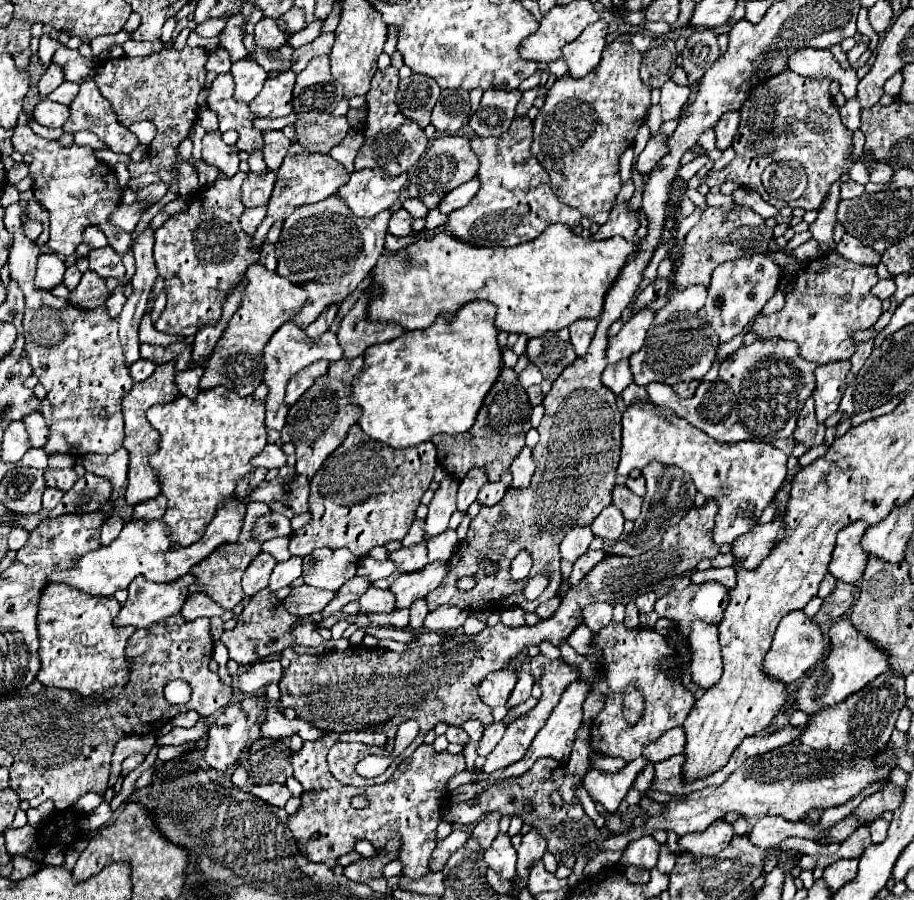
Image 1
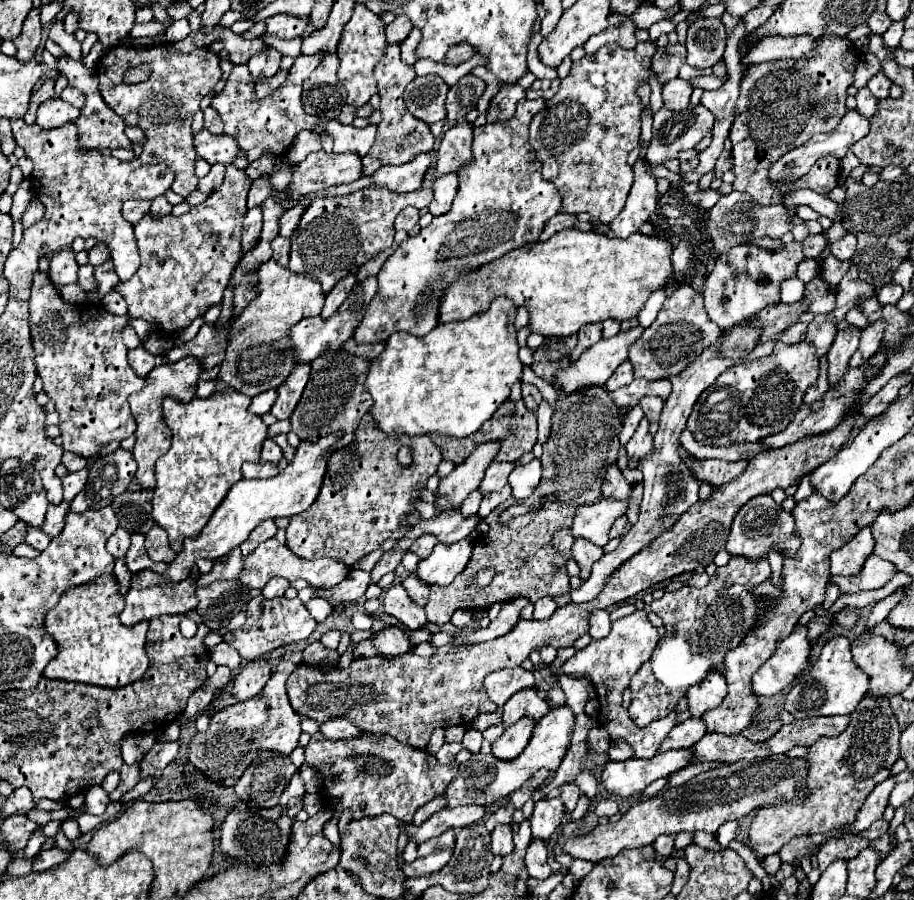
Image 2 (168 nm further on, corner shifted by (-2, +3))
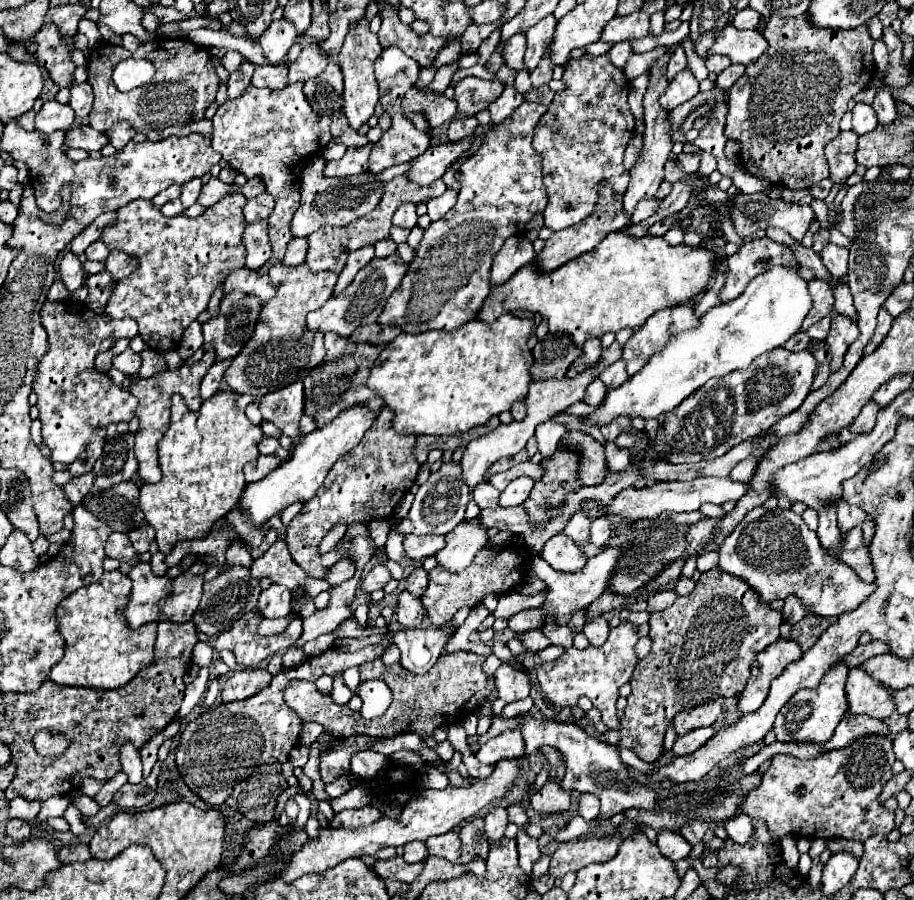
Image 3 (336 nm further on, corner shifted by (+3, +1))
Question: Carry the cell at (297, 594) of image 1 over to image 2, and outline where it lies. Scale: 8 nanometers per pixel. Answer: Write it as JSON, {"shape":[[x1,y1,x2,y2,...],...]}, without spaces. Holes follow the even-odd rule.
{"shape":[[352,570,338,586,334,588,328,588,328,590,314,590,314,588,302,588,298,592,298,598,306,604,312,596,318,596,318,598,324,598,328,600,330,604,336,604,336,602,354,602,358,600,360,596,364,596,366,588,372,584,372,578,370,578,370,572,362,572,362,570]]}

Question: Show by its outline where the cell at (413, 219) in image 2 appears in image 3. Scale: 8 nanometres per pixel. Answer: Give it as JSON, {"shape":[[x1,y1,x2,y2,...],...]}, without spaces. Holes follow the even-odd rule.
{"shape":[[403,204,399,210,393,214,393,224,403,226,403,228,413,228,417,224,417,214,413,204]]}

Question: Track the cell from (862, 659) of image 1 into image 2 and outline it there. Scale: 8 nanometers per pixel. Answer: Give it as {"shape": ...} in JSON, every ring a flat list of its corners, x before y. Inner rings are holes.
{"shape":[[834,636,824,644,822,654,814,662,814,666,798,676,796,684,790,688,790,694,786,694,784,708,786,712,792,712,796,720,810,716,844,716,856,710,858,702,866,694,866,688,866,674,860,672,860,668,852,662,850,640,844,636]]}

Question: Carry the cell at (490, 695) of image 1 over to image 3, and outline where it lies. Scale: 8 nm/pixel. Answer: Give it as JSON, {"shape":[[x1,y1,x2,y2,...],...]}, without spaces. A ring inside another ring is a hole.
{"shape":[[501,664,497,668,495,684,503,702,517,702,529,696,529,678,525,676,525,672,515,670,509,664]]}

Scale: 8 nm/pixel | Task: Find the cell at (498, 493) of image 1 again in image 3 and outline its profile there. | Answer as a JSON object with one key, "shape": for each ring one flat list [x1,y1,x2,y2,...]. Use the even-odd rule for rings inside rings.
{"shape":[[483,481,473,492,475,502,479,504,479,508,495,508,499,502,501,492,493,488,489,482]]}

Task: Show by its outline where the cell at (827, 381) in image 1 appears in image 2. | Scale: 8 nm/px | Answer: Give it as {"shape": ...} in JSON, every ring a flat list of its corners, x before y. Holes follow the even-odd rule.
{"shape":[[848,328,848,330,840,330,836,334,836,340,828,352,828,364,830,364,828,382,830,382,830,386,838,384,838,380,844,376,844,372,848,368,848,360,858,348,860,332,862,332,860,328]]}

